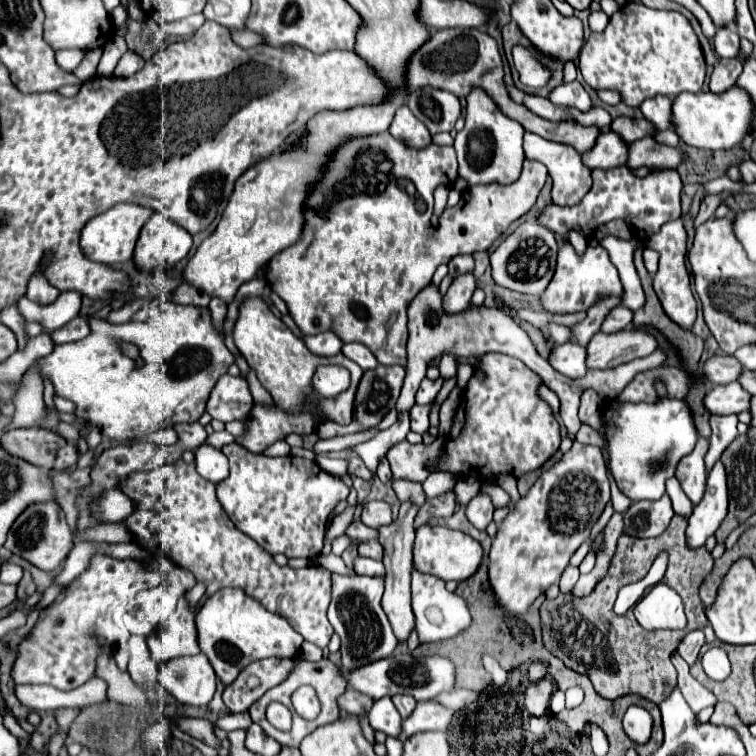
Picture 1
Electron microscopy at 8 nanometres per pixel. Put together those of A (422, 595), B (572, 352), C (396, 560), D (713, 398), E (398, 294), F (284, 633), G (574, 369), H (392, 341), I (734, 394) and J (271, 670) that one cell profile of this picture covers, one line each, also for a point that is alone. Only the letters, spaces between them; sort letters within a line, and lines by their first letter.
A
B G
C
D I
E H
F
J

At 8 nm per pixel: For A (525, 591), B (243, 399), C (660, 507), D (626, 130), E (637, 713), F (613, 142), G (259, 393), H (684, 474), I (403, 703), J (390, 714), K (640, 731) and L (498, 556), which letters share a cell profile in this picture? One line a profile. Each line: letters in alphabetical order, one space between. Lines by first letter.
A L
B
C
D
E K
F
G
H
I
J

